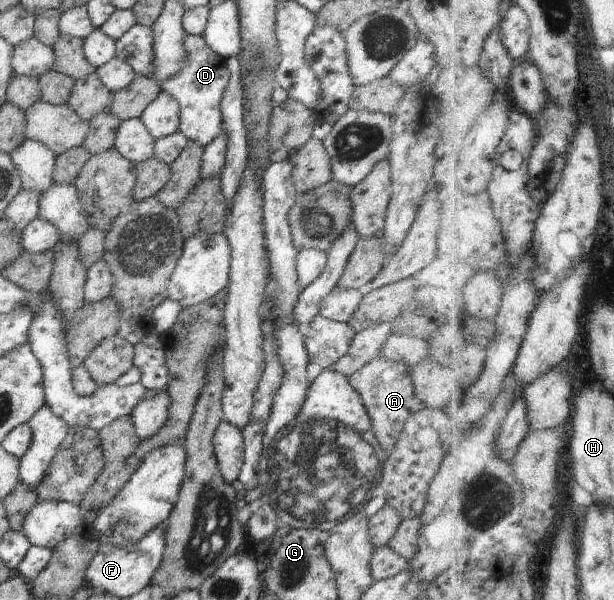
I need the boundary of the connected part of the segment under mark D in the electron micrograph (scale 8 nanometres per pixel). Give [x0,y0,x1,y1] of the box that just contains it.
[160,34,229,148]

